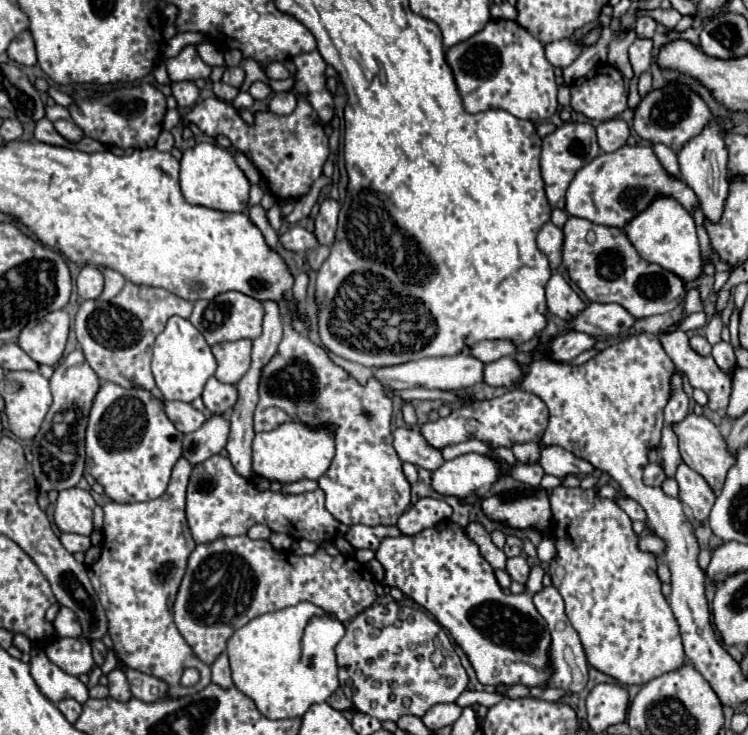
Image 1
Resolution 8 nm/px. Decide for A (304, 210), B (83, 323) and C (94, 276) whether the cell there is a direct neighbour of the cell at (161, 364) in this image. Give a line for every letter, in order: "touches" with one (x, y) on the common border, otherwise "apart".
A: apart
B: touches (153, 345)
C: apart

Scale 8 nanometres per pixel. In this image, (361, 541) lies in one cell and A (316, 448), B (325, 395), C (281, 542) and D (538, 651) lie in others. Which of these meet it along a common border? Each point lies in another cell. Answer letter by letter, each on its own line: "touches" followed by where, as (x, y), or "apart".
A: apart
B: touches (373, 525)
C: apart
D: touches (384, 538)

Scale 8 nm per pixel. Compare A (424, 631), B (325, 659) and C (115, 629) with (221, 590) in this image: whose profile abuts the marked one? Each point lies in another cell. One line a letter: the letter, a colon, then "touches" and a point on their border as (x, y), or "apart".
A: touches (360, 612)
B: touches (283, 608)
C: touches (173, 617)

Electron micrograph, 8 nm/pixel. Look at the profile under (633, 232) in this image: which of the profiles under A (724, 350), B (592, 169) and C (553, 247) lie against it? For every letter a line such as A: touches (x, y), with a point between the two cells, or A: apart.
A: apart
B: touches (655, 200)
C: apart

